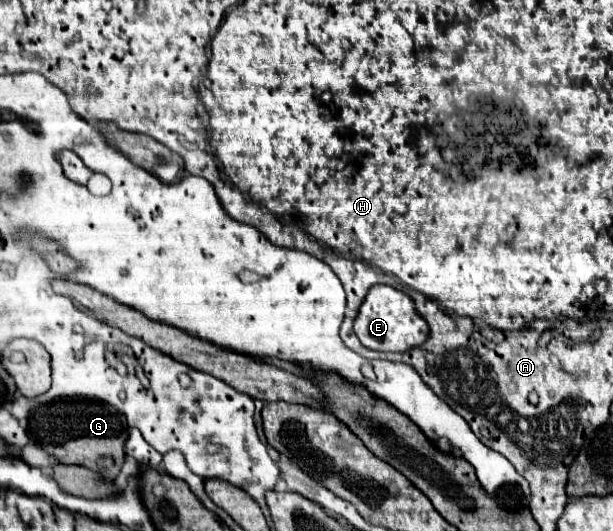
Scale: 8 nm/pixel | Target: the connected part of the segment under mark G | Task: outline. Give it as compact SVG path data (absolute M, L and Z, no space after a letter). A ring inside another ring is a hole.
M61 398L33 408L29 412L29 434L61 464L81 464L85 468L93 468L107 480L117 478L125 458L123 448L129 438L127 422L121 412L103 402L87 398Z

